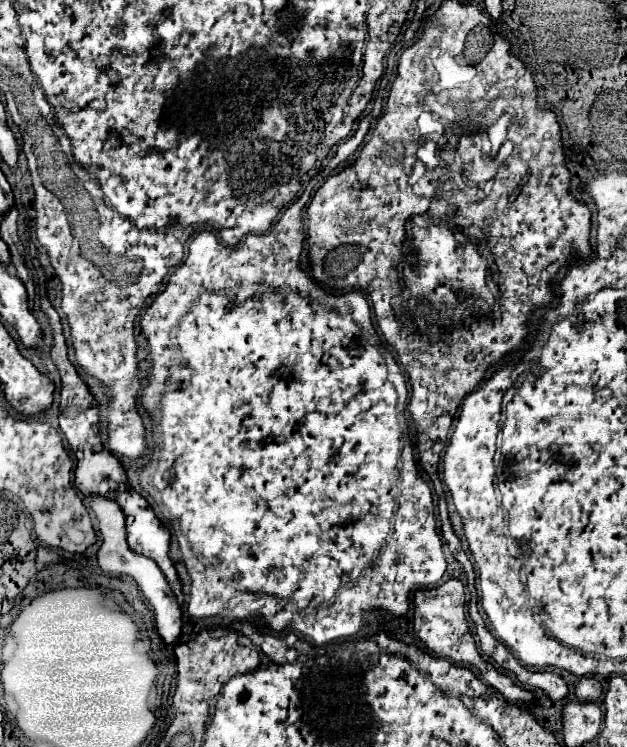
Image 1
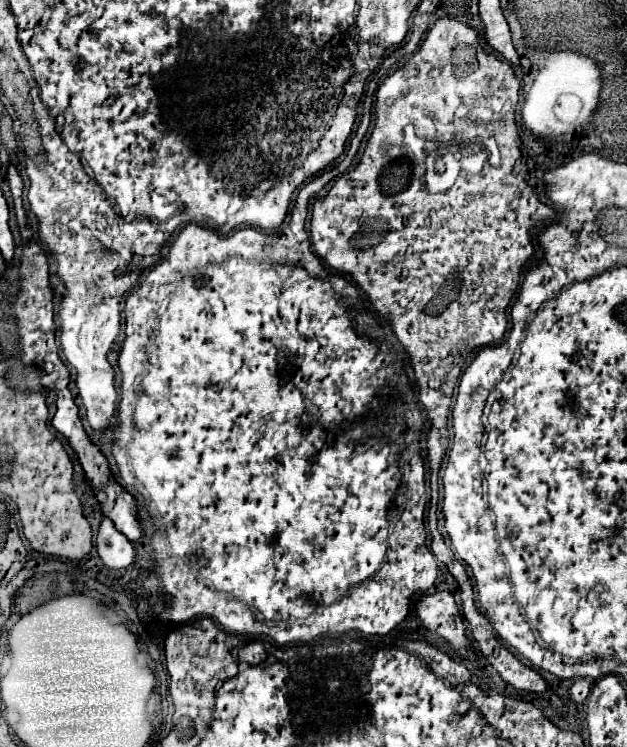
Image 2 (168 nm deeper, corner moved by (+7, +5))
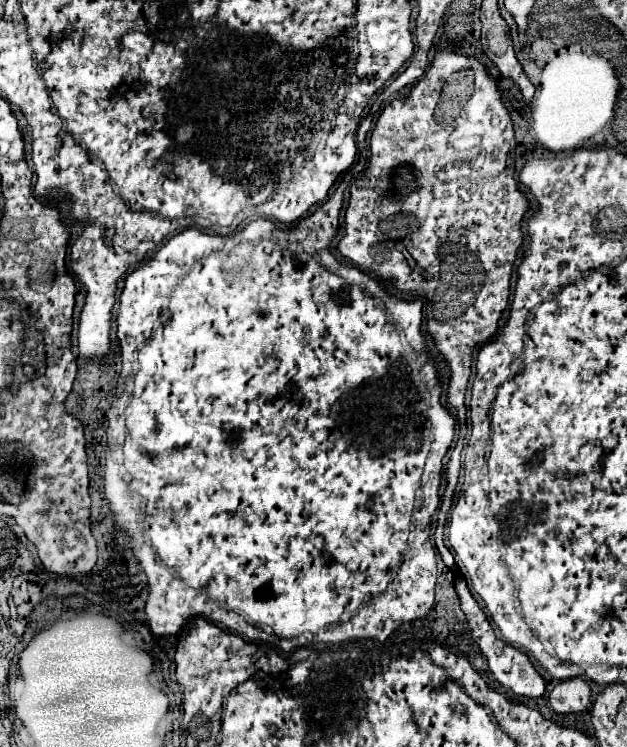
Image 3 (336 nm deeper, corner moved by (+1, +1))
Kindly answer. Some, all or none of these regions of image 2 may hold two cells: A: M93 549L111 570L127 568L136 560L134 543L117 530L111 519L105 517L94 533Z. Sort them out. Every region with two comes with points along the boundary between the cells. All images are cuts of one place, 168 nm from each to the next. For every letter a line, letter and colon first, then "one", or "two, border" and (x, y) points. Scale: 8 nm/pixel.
A: one

